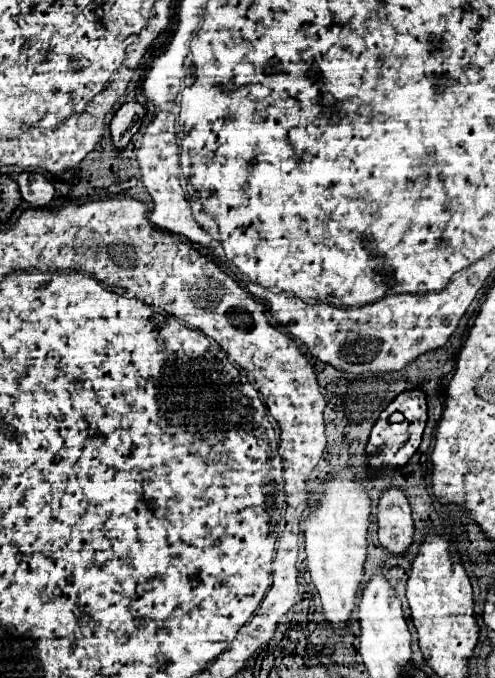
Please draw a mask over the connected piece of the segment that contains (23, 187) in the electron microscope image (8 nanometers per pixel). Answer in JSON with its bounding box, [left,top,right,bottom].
[17,172,53,208]

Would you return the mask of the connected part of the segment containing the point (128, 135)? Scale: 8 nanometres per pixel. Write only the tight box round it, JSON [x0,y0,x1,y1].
[111,100,147,148]

